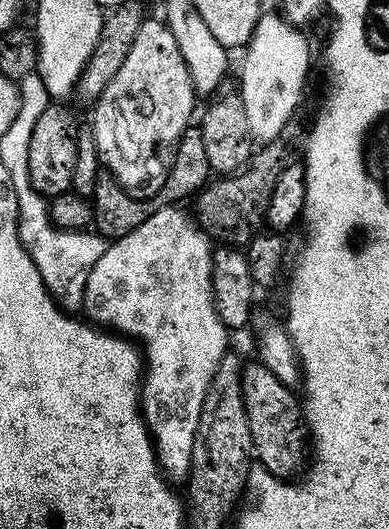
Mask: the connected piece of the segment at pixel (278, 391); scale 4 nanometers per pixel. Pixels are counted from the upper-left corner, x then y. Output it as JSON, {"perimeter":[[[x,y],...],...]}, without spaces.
{"perimeter":[[[261,361],[247,362],[243,366],[242,400],[248,417],[248,429],[252,433],[253,458],[265,471],[285,480],[297,476],[308,459],[306,416],[299,396],[297,399],[294,394]]]}

